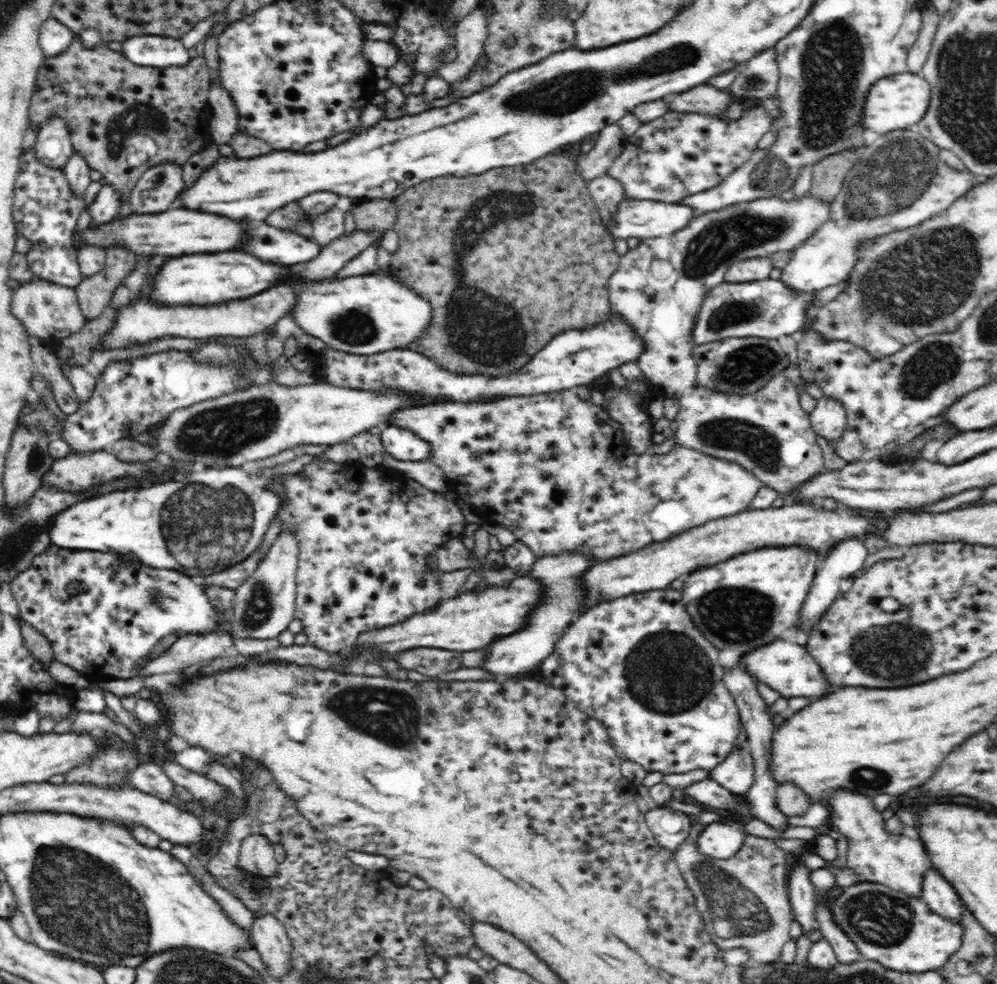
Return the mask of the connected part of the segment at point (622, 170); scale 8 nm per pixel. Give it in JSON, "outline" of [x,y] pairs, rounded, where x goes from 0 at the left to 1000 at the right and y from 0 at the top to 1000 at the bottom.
{"outline":[[[764,106],[745,111],[739,121],[731,123],[702,115],[685,115],[670,111],[662,120],[644,125],[636,136],[628,139],[624,157],[616,163],[609,179],[616,181],[626,190],[628,202],[682,207],[689,199],[709,194],[712,190],[722,187],[754,160],[760,152],[760,144],[764,138],[773,132],[774,119],[769,113],[770,110],[771,107]]]}

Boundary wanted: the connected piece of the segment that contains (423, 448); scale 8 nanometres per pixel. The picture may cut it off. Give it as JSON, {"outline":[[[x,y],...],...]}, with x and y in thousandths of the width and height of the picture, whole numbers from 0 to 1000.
{"outline":[[[395,432],[385,433],[381,446],[385,459],[397,467],[415,470],[430,467],[432,455],[429,449],[409,436]]]}

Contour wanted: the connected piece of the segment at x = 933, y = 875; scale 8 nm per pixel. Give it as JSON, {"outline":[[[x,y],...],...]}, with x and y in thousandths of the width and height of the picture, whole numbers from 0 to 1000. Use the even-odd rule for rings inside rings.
{"outline":[[[936,881],[927,886],[925,892],[924,913],[931,922],[950,933],[963,937],[968,920],[961,911],[958,902]]]}

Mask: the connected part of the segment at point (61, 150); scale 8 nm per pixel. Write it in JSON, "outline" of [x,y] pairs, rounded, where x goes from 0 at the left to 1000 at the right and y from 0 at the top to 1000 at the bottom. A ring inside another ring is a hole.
{"outline":[[[58,117],[48,119],[37,132],[35,159],[49,171],[64,173],[74,150],[68,125]]]}

